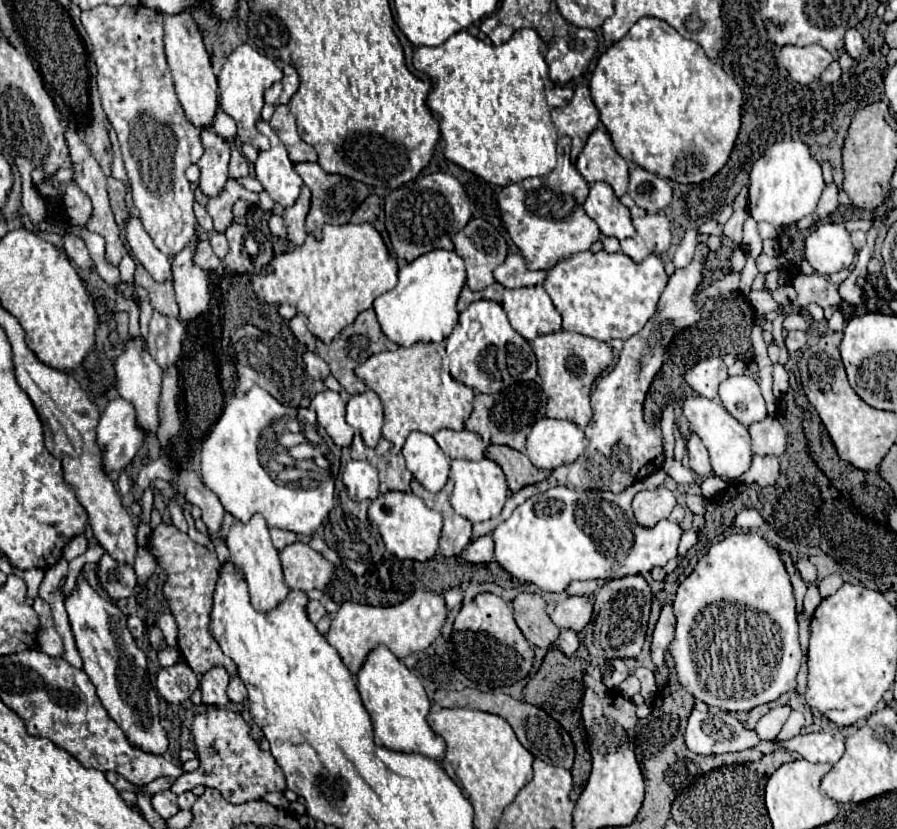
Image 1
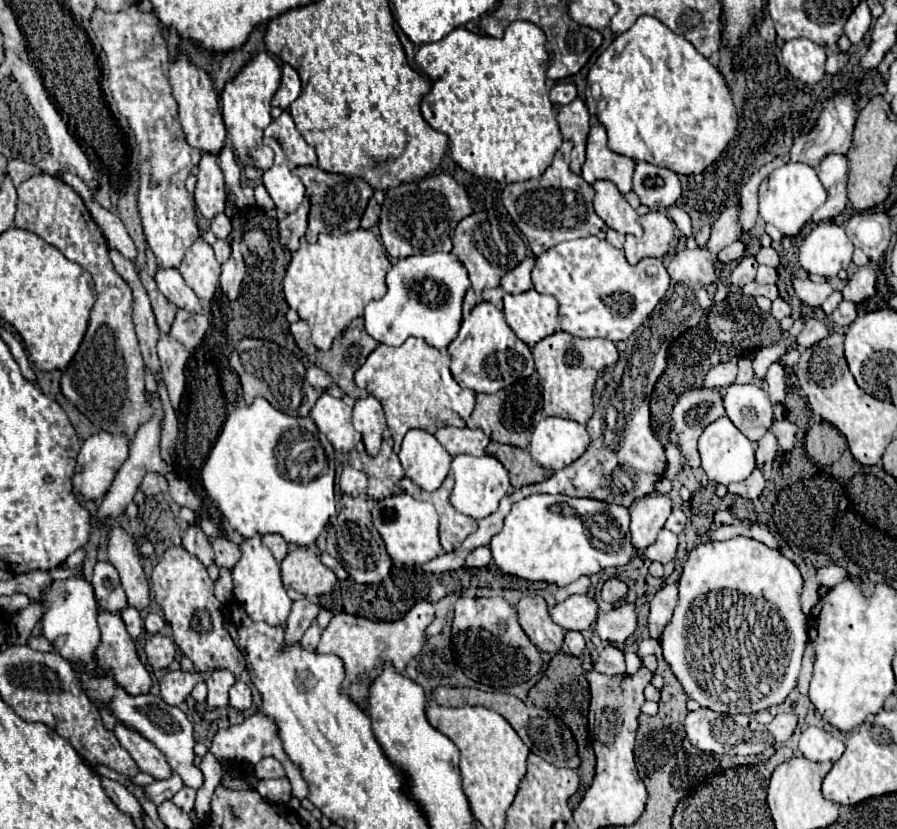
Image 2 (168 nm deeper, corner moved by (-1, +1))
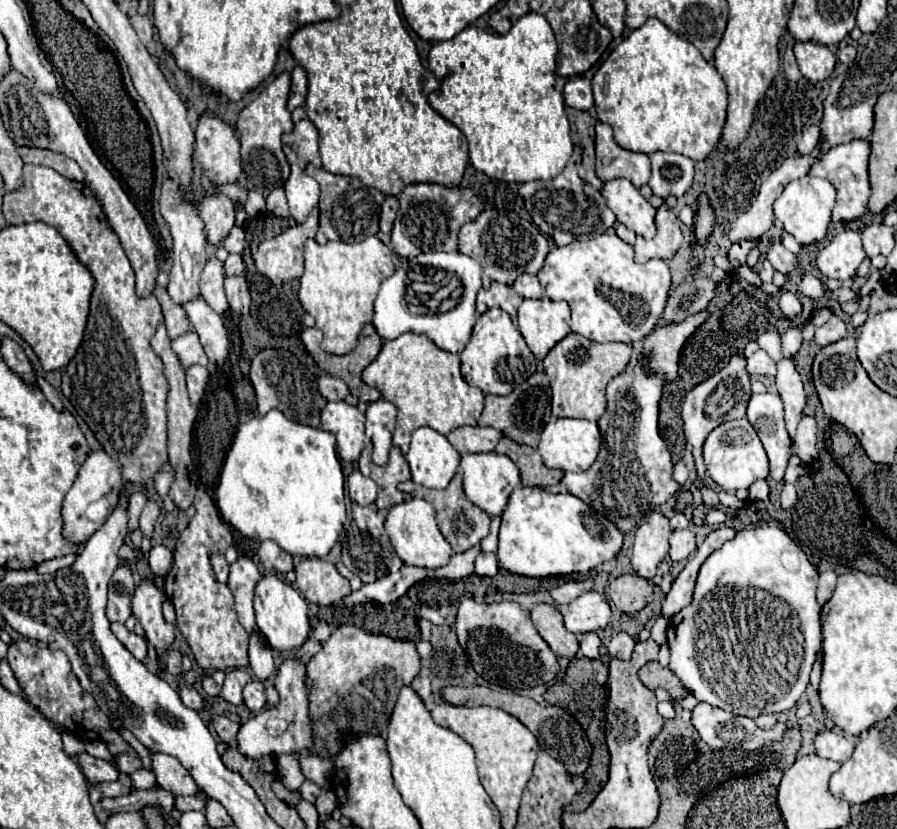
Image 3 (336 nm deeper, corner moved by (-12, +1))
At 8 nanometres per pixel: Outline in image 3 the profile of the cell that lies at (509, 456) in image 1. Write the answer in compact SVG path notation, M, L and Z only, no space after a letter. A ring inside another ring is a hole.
M502 437L494 451L508 455L518 465L522 485L526 485L526 487L550 487L550 485L556 485L564 475L560 469L548 469L542 463L542 457L536 449L514 443L508 437Z

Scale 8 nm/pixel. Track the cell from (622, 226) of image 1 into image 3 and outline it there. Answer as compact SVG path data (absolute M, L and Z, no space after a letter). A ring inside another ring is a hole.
M628 179L608 181L602 187L602 195L620 223L644 239L654 237L656 209L638 193L638 189Z

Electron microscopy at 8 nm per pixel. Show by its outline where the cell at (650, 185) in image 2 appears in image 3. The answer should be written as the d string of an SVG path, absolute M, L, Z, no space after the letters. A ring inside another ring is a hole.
M656 151L650 155L652 177L648 181L654 195L666 199L670 195L682 197L694 179L694 161L680 153Z

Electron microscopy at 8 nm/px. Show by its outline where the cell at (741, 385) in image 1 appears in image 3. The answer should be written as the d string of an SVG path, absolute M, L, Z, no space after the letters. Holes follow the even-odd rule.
M774 391L760 395L754 393L748 401L746 417L768 453L772 479L782 481L792 451L790 451L790 437L784 429L784 411L780 395L776 395Z

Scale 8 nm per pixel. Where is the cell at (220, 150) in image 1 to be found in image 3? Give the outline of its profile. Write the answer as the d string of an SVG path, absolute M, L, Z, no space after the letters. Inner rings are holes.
M210 193L206 197L202 197L198 213L204 221L204 233L208 243L218 245L234 227L234 205L230 201L230 197L226 197L224 193Z

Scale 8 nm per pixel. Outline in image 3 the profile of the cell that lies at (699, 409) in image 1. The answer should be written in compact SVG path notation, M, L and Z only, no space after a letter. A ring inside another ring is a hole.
M746 419L726 421L718 425L704 443L704 463L708 475L718 483L724 491L736 491L736 489L748 489L754 481L766 479L768 469L768 457L766 451L754 431L754 427Z

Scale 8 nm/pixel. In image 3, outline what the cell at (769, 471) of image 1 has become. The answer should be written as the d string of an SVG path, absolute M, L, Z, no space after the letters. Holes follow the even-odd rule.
M782 359L778 363L778 373L774 377L774 385L784 401L784 420L786 431L794 435L796 425L800 423L803 416L804 405L806 405L806 393L802 387L802 379L790 359Z

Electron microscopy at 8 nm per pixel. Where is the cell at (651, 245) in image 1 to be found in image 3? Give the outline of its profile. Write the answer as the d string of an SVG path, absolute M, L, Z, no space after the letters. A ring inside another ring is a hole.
M662 205L656 213L656 237L646 241L646 239L638 239L634 243L634 249L636 249L636 261L638 263L646 263L648 259L672 259L676 255L676 251L680 249L682 245L682 227L680 227L680 219L678 215Z

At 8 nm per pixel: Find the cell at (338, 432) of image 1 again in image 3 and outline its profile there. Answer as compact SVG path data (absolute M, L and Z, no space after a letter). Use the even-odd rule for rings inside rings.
M330 401L322 409L322 429L336 437L338 455L346 461L358 461L364 449L364 413L346 401Z

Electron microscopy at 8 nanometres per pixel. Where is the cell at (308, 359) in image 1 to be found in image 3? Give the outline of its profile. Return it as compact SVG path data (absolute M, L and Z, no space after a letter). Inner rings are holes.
M326 373L318 377L318 391L328 401L340 401L348 395L346 383L340 377L332 377L332 375L326 375Z

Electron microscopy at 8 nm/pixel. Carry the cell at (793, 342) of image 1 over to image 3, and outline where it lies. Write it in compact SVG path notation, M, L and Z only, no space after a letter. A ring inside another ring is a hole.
M832 315L828 323L824 323L822 327L816 329L814 341L816 341L820 347L824 347L824 345L830 345L830 343L834 343L834 341L838 341L838 339L842 339L842 337L846 337L846 325L844 325L844 321L842 321L840 317Z

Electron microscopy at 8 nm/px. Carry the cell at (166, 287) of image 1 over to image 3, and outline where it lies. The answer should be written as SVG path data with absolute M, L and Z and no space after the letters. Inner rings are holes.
M156 285L154 295L158 297L158 301L162 305L162 313L164 313L164 323L166 323L166 329L168 329L168 337L176 339L176 337L184 335L186 331L190 331L190 321L188 321L186 311L182 309L182 305L174 303L170 299L168 291L164 287L160 287L160 285Z

